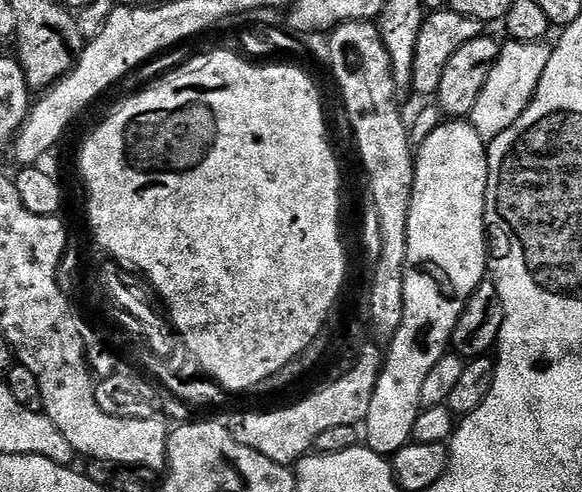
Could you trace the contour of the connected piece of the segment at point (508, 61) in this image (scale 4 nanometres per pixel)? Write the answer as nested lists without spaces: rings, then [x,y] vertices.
[[[510,40],[499,47],[488,82],[484,82],[484,90],[480,90],[480,98],[476,98],[476,106],[472,106],[468,117],[468,123],[482,140],[489,142],[496,139],[516,122],[516,118],[520,118],[520,114],[524,114],[540,86],[540,78],[544,78],[544,66],[548,66],[551,51],[551,45],[546,42],[525,44]]]

